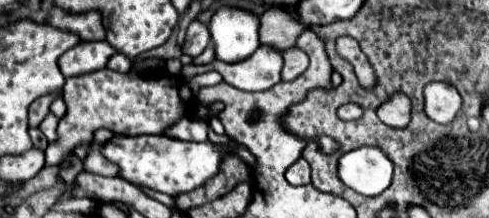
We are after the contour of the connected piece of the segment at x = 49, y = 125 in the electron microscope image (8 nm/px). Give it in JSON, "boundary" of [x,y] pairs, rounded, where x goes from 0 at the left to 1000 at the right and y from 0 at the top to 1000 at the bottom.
{"boundary":[[[100,518],[100,528],[88,546],[88,564],[80,573],[80,592],[92,610],[92,628],[96,628],[96,647],[100,647],[100,656],[117,647],[117,610],[112,610],[117,564],[121,564],[121,546],[117,546],[108,518]]]}

